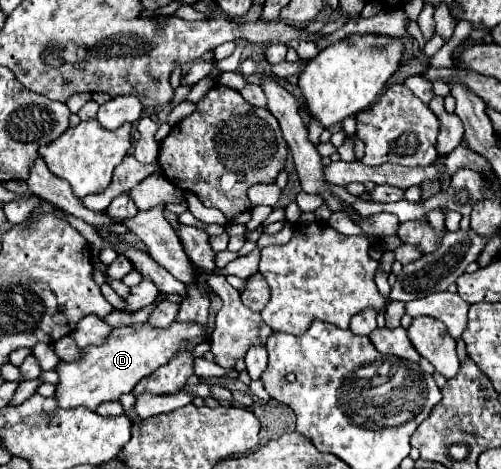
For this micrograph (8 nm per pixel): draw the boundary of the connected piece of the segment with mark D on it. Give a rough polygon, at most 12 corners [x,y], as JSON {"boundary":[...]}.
{"boundary":[[198,322],[114,328],[60,362],[56,402],[96,410],[174,354],[208,340]]}

